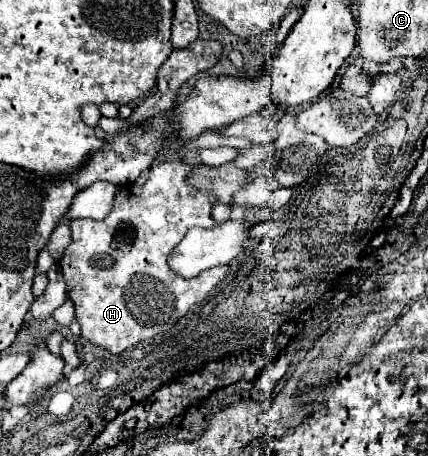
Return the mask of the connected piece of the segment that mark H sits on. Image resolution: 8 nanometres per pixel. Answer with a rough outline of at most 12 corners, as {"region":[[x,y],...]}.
{"region":[[154,163],[60,259],[82,337],[122,353],[228,273],[166,259],[214,199]]}

